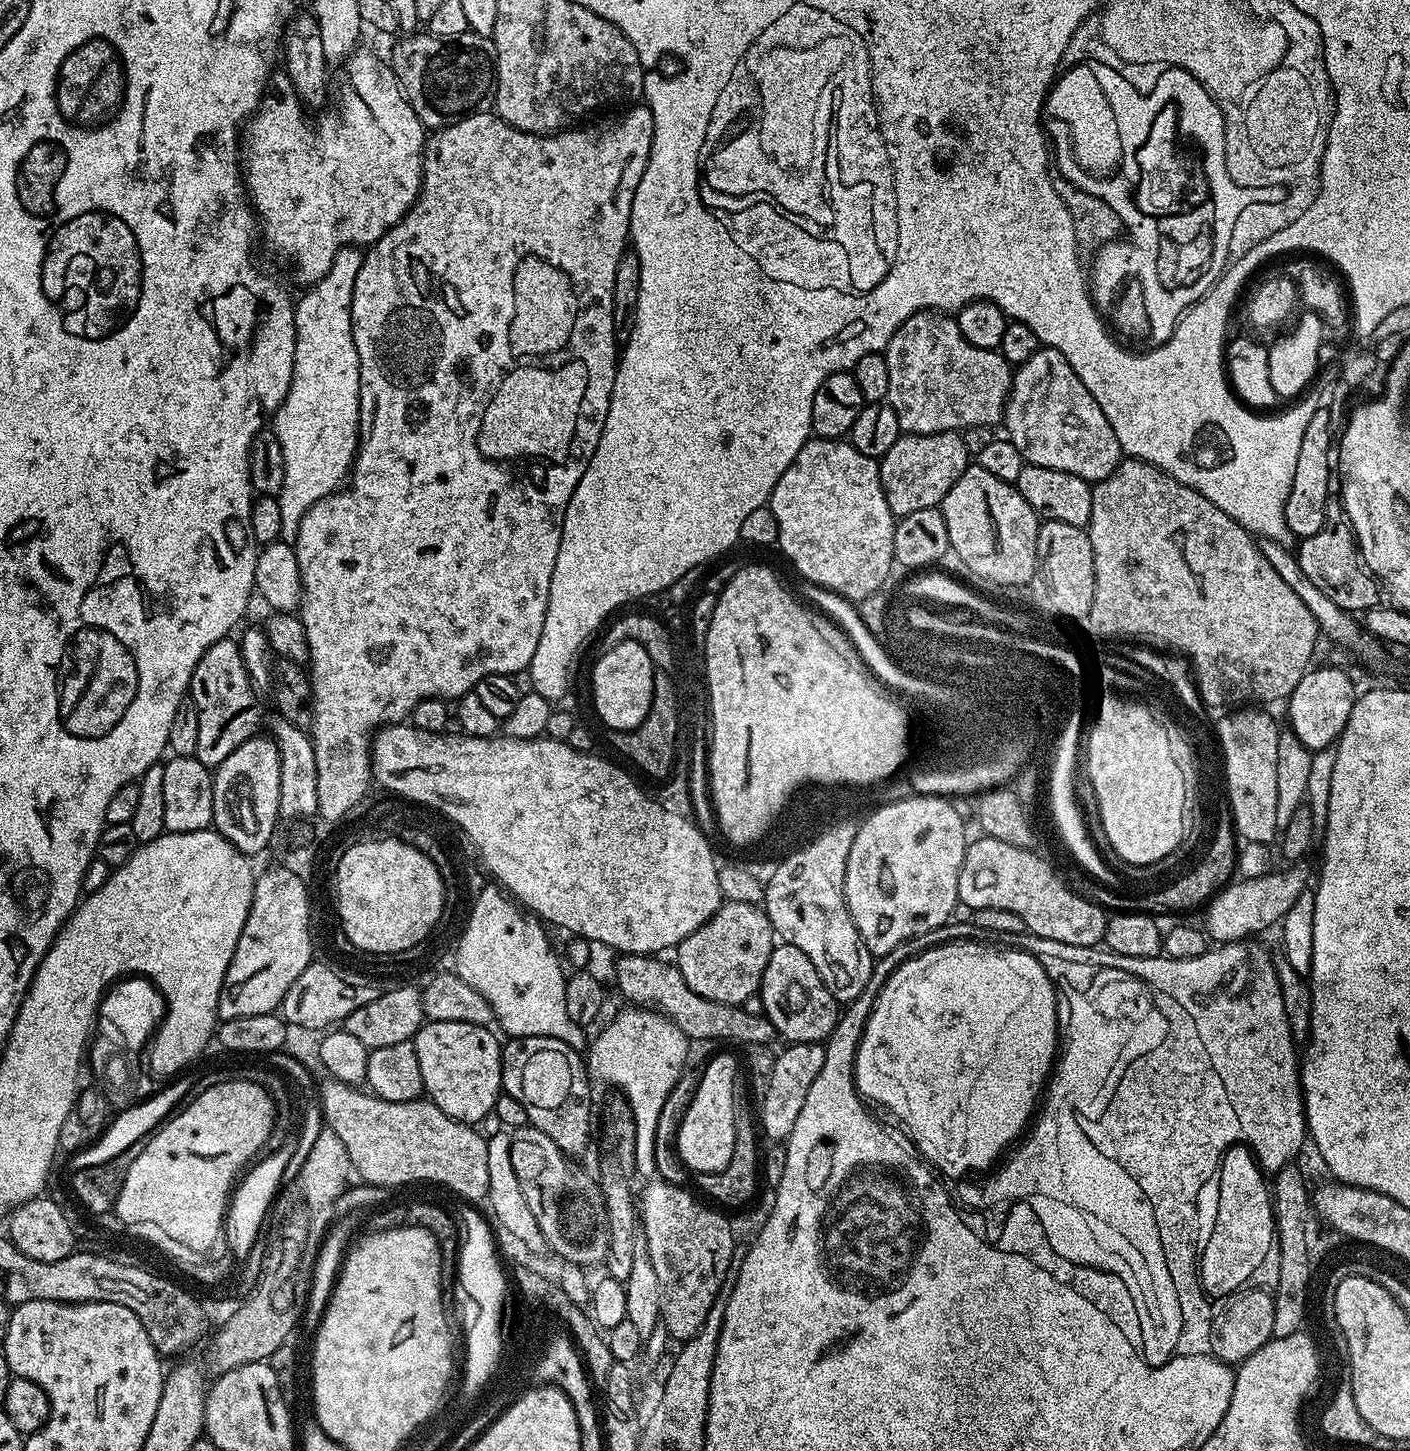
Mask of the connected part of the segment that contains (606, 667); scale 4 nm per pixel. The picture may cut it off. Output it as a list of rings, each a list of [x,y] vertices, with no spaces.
[[[623,640],[618,646],[604,648],[601,653],[596,665],[590,668],[594,715],[612,732],[632,732],[650,710],[658,669],[644,647],[633,640]]]

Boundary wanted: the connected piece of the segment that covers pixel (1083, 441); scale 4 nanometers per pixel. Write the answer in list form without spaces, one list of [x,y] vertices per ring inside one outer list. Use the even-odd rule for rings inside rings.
[[[1041,346],[1026,362],[1022,362],[1012,373],[1012,388],[1004,403],[1004,419],[1007,439],[1018,446],[1022,458],[1034,466],[1046,466],[1055,472],[1069,472],[1080,480],[1095,482],[1114,474],[1122,459],[1120,443],[1114,434],[1114,426],[1106,422],[1102,406],[1094,402],[1094,394],[1082,386],[1082,378],[1074,374],[1070,362],[1058,354],[1058,350]]]

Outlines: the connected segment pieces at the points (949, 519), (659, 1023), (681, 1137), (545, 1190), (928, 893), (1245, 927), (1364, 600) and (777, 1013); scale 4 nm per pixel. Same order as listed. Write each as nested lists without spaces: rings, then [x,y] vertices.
[[[973,463],[950,486],[946,498],[938,505],[942,518],[946,518],[946,534],[948,535],[948,547],[976,576],[989,580],[992,584],[1028,584],[1033,583],[1037,575],[1036,547],[1038,546],[1038,530],[1042,520],[1036,511],[1026,502],[1015,484],[1002,482],[1002,478],[994,478],[982,466]]]
[[[624,1006],[624,1009],[597,1034],[592,1036],[586,1048],[586,1067],[588,1075],[593,1081],[605,1080],[617,1088],[619,1095],[623,1097],[632,1111],[634,1122],[634,1172],[641,1176],[641,1181],[657,1179],[656,1163],[654,1162],[654,1134],[658,1130],[658,1118],[662,1114],[662,1106],[666,1098],[670,1098],[670,1090],[678,1082],[683,1074],[688,1060],[688,1047],[690,1041],[684,1032],[678,1028],[669,1016],[663,1016],[660,1012],[654,1012],[650,1008],[638,1008]]]
[[[716,1056],[708,1065],[703,1065],[696,1093],[678,1130],[676,1152],[689,1173],[721,1172],[728,1165],[734,1154],[734,1110],[737,1103],[736,1060],[732,1056]]]
[[[529,1125],[515,1129],[511,1133],[510,1162],[514,1166],[514,1174],[518,1174],[518,1186],[522,1186],[522,1195],[530,1205],[534,1214],[534,1222],[538,1222],[543,1243],[548,1243],[558,1255],[561,1261],[589,1266],[605,1259],[610,1248],[608,1234],[608,1211],[604,1201],[604,1191],[600,1188],[599,1179],[592,1176],[573,1157],[567,1156],[550,1138]]]
[[[911,796],[893,804],[882,804],[879,808],[869,811],[868,817],[864,820],[864,825],[862,822],[857,827],[853,846],[850,848],[849,857],[846,858],[845,902],[862,942],[872,952],[873,957],[879,958],[890,954],[890,950],[894,950],[894,946],[898,946],[918,934],[926,934],[930,930],[941,928],[942,925],[951,921],[951,911],[954,910],[954,906],[960,898],[958,894],[958,874],[962,870],[964,850],[970,843],[969,837],[964,837],[964,820],[960,817],[959,810],[952,804],[955,803],[943,796]]]
[[[1302,858],[1289,867],[1292,868],[1289,872],[1270,870],[1265,876],[1253,880],[1240,878],[1221,888],[1206,905],[1207,935],[1216,942],[1244,942],[1252,938],[1255,932],[1264,932],[1272,927],[1275,929],[1299,894],[1309,887],[1314,874],[1314,866],[1312,868],[1309,862],[1309,859]]]
[[[1339,499],[1328,501],[1328,521],[1318,530],[1318,534],[1303,537],[1299,541],[1298,559],[1302,566],[1302,574],[1318,586],[1337,606],[1349,614],[1363,614],[1369,608],[1381,603],[1382,588],[1371,570],[1364,564],[1360,548],[1356,542],[1356,533],[1348,523],[1344,514],[1344,505]]]
[[[780,942],[773,947],[770,962],[766,962],[766,970],[762,974],[759,994],[765,1002],[764,1015],[776,1027],[777,1037],[785,1036],[785,1041],[793,1044],[819,1044],[827,1041],[828,1035],[832,1033],[837,1020],[840,1019],[841,1005],[836,1002],[831,996],[830,990],[823,984],[818,970],[815,969],[813,962],[810,962],[810,958],[792,944]]]

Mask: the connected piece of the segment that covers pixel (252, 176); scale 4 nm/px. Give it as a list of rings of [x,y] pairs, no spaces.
[[[357,51],[352,59],[347,61],[348,84],[340,88],[340,120],[344,124],[339,124],[336,120],[324,120],[320,124],[320,129],[315,132],[310,125],[304,121],[305,107],[300,103],[291,81],[287,75],[280,74],[280,77],[273,79],[270,84],[271,91],[276,93],[265,95],[258,111],[243,125],[242,128],[242,179],[246,189],[246,195],[254,209],[255,215],[264,223],[264,240],[280,256],[289,256],[296,260],[296,276],[304,283],[304,286],[311,286],[320,281],[330,270],[334,262],[334,256],[338,250],[349,246],[371,246],[377,240],[381,240],[384,233],[411,210],[415,204],[420,187],[422,186],[422,174],[424,173],[424,146],[426,143],[426,129],[424,124],[414,114],[410,102],[404,97],[404,91],[400,88],[400,83],[396,77],[396,72],[392,69],[391,63],[387,59],[379,60],[372,52]]]

